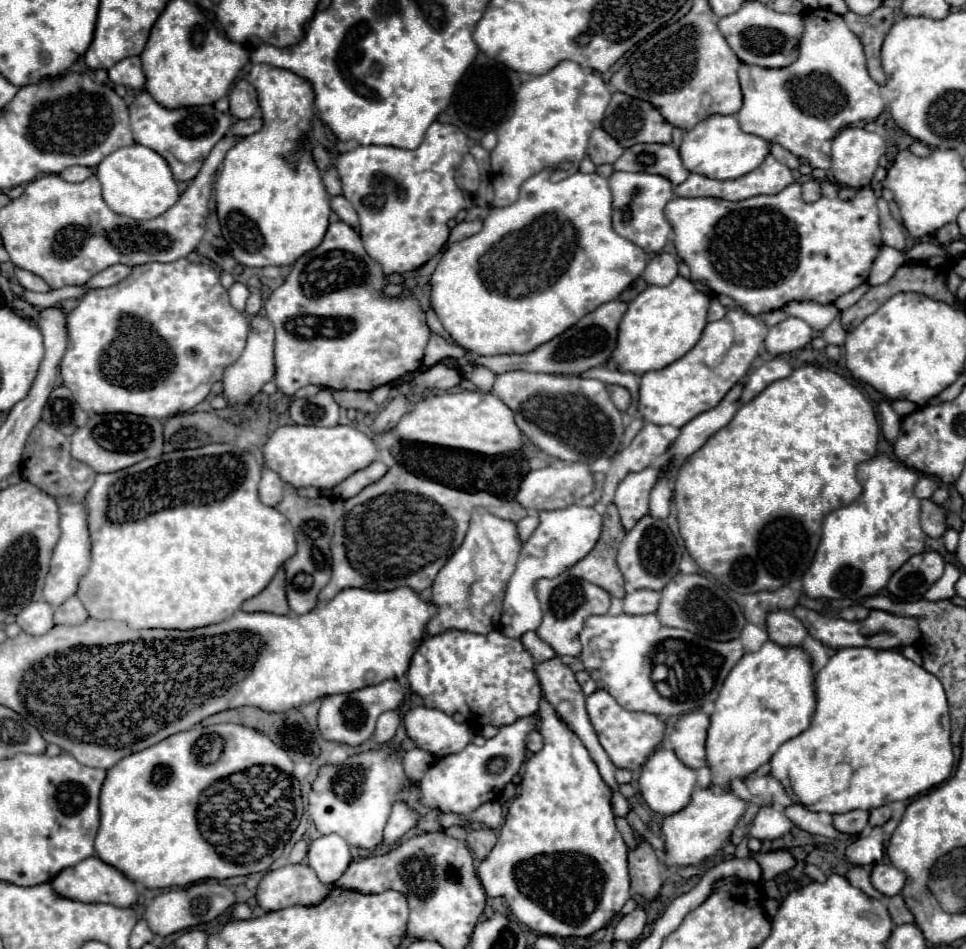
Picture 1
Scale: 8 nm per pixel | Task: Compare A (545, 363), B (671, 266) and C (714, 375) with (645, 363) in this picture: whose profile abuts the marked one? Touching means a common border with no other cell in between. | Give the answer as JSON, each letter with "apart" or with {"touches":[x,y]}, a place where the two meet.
{"A":{"touches":[617,333]},"B":{"touches":[663,285]},"C":{"touches":[680,356]}}

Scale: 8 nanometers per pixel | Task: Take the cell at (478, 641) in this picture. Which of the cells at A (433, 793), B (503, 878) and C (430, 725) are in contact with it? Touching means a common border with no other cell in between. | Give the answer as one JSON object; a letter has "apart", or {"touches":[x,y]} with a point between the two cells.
{"A":{"touches":[517,720]},"B":{"touches":[538,706]},"C":{"touches":[438,709]}}

